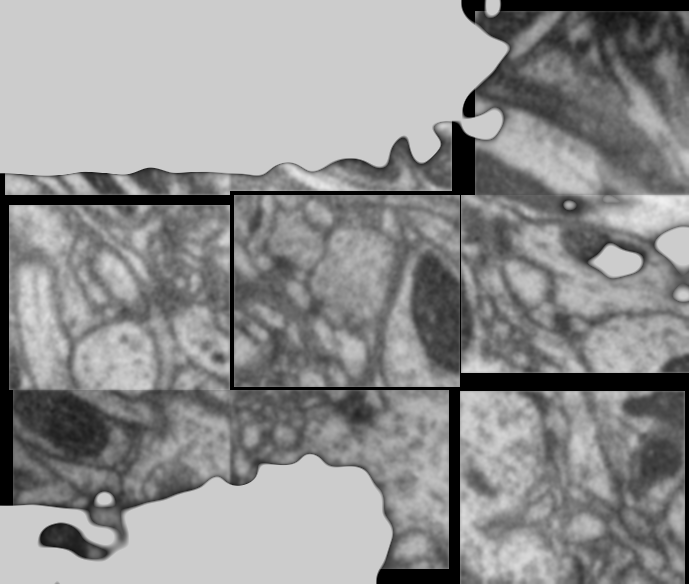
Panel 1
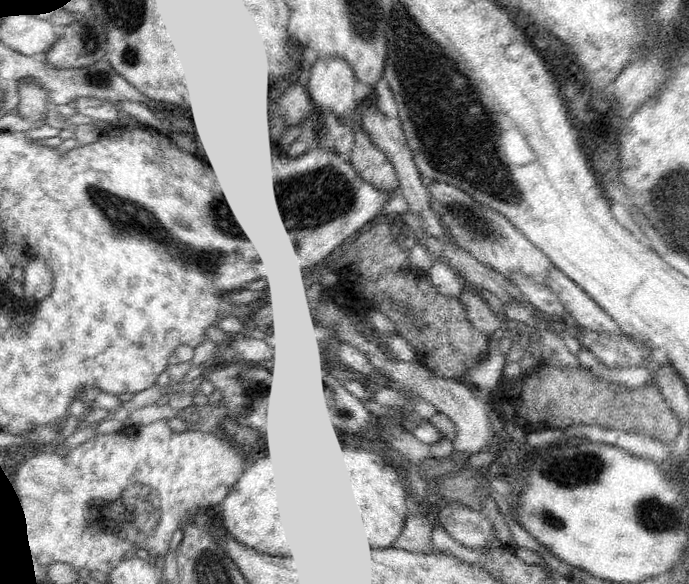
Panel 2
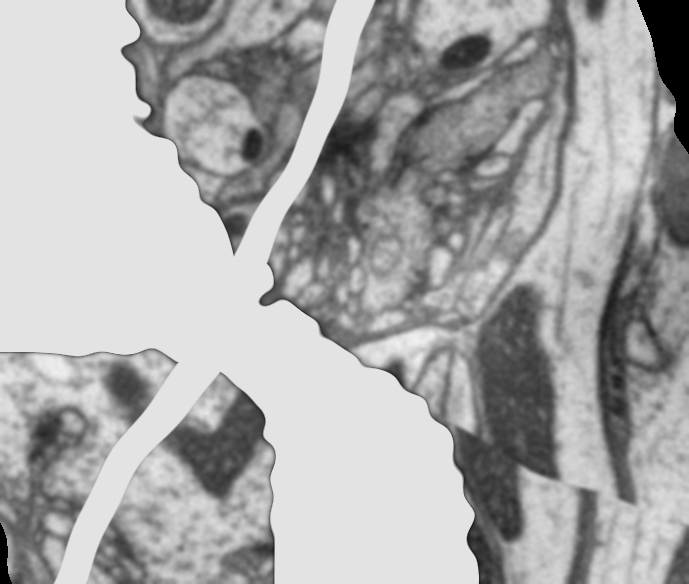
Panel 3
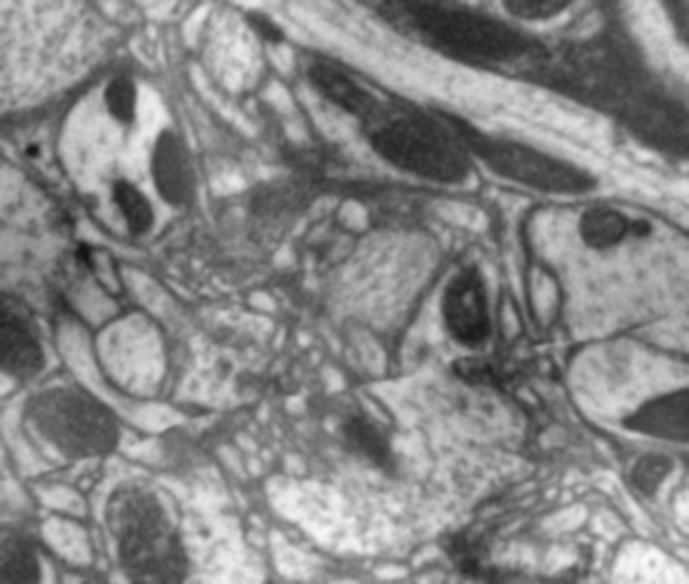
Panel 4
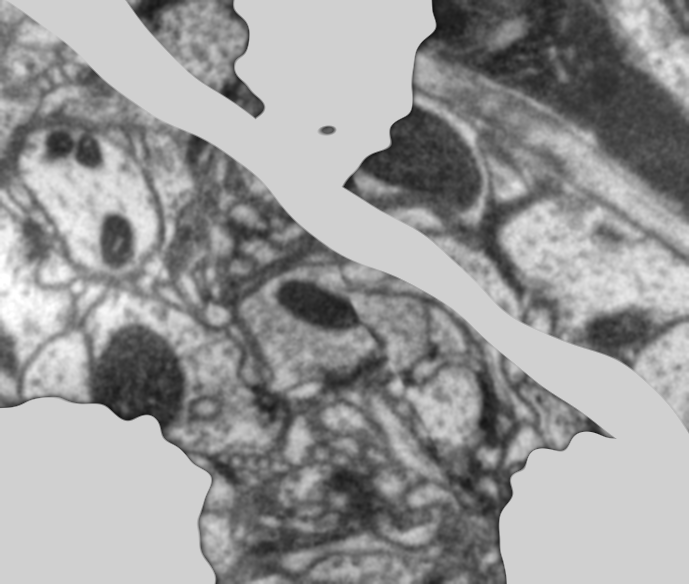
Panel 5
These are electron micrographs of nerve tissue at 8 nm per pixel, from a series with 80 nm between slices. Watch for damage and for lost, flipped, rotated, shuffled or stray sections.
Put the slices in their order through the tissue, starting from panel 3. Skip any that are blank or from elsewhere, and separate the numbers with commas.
3, 2, 1, 4, 5

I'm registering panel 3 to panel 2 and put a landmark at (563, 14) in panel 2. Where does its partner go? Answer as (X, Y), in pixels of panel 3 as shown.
(651, 453)

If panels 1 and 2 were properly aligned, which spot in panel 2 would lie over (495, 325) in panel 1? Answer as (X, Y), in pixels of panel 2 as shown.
(286, 146)

